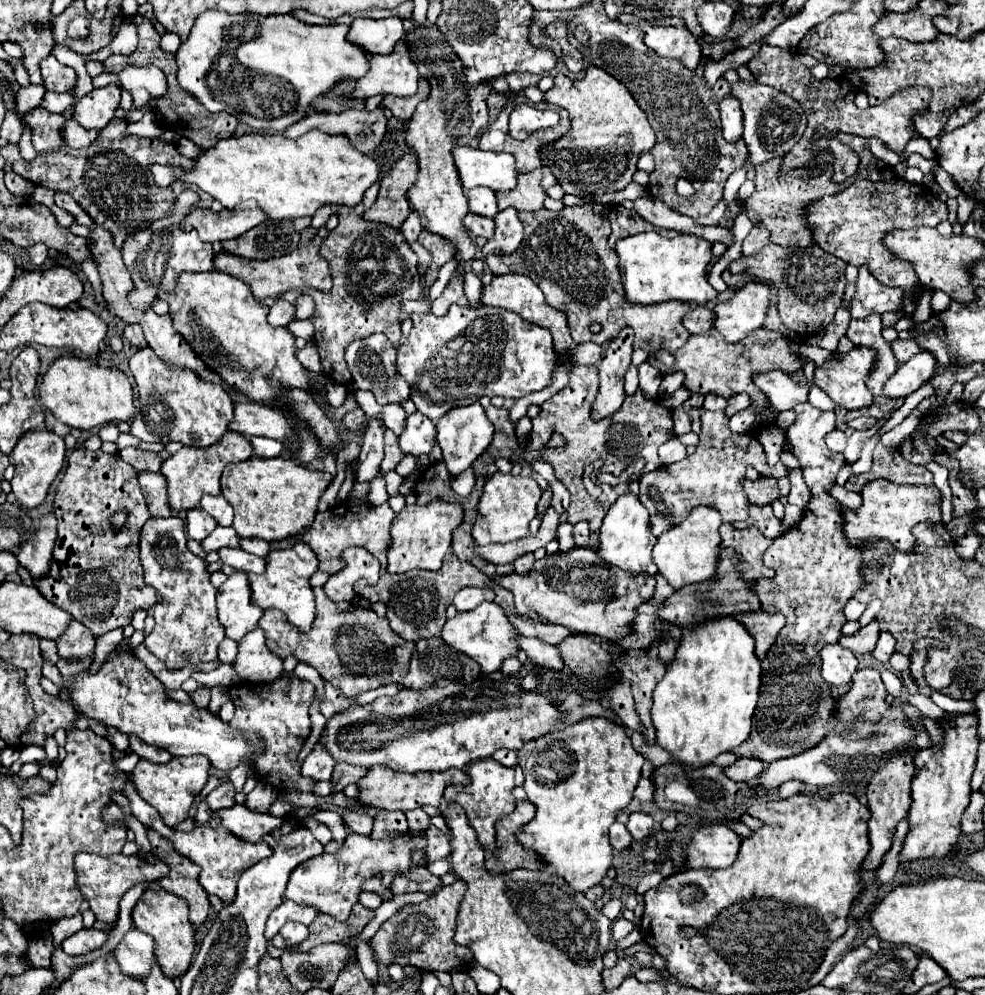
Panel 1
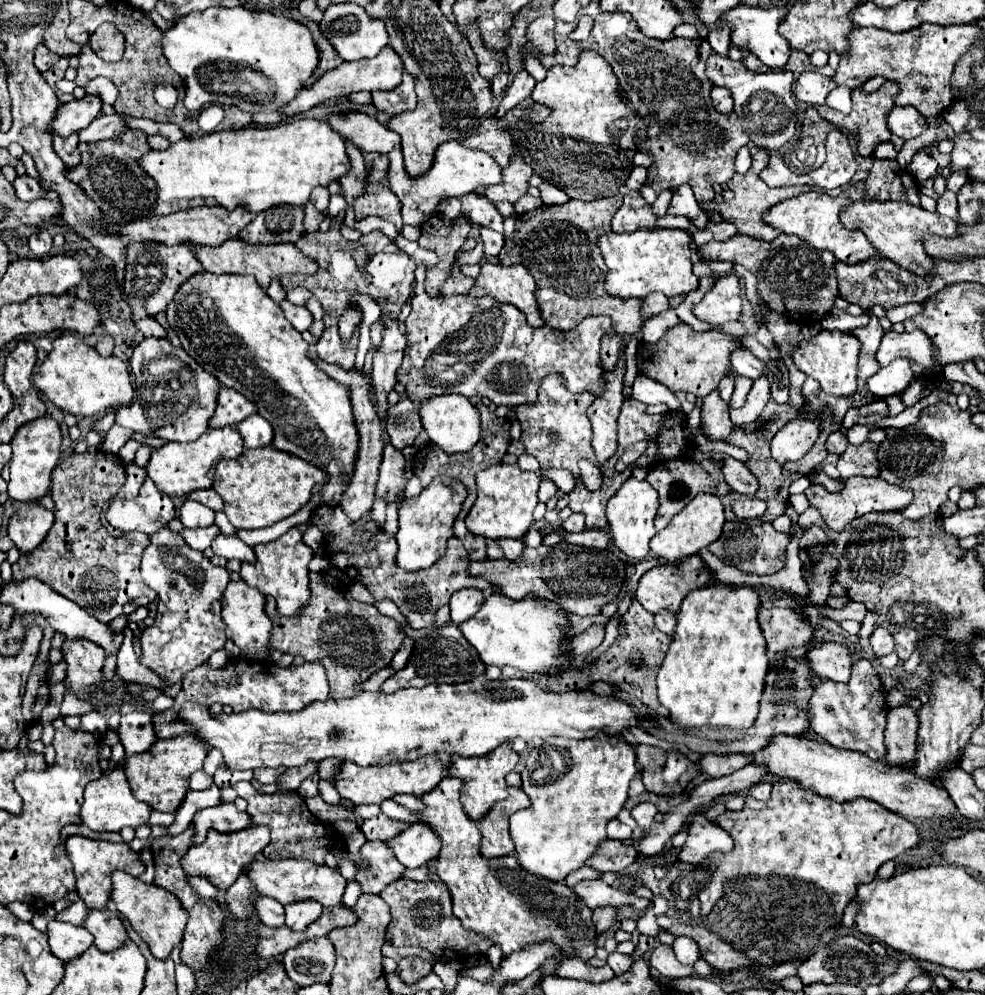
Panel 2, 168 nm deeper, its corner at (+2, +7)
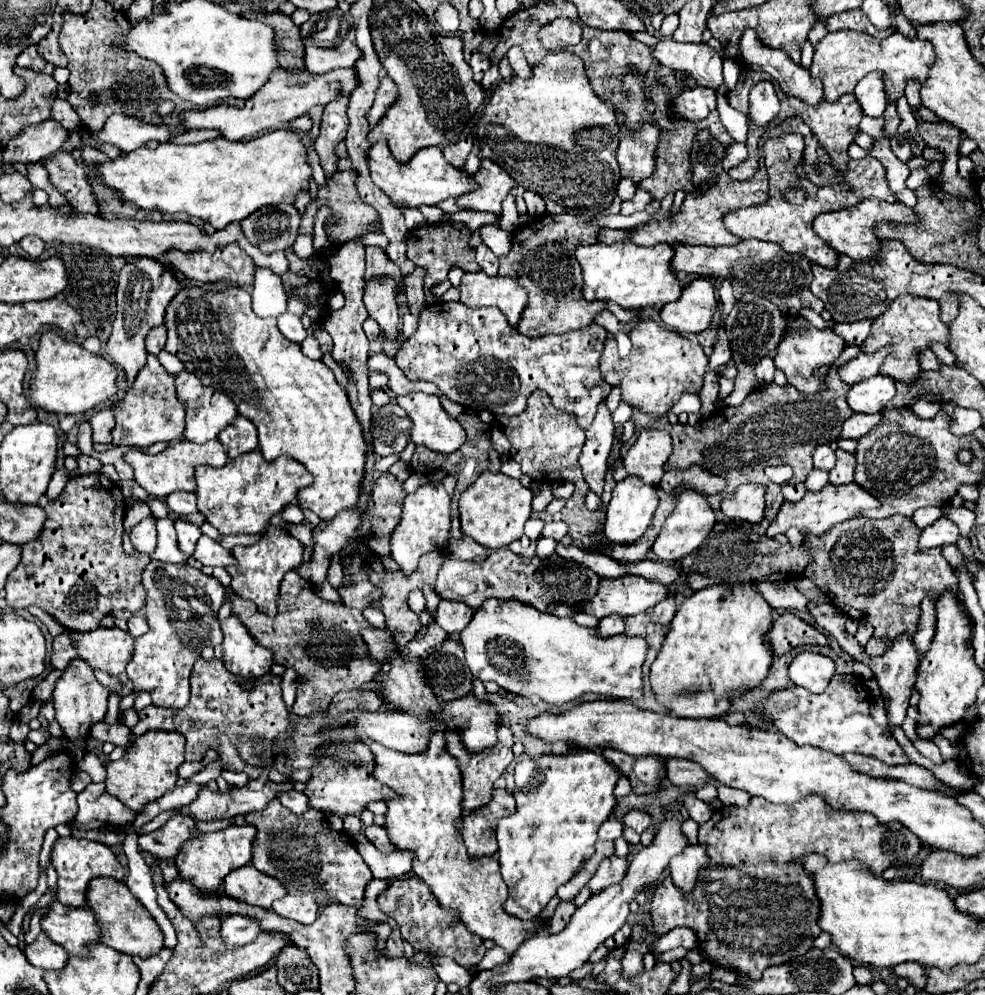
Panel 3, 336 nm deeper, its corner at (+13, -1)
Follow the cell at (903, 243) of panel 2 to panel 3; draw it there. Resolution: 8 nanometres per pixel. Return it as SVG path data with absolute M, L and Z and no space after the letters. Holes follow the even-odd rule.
M870 198L870 200L862 200L860 204L852 206L852 208L844 208L844 210L834 210L834 212L826 212L820 214L814 220L814 230L816 234L828 242L834 250L838 250L840 254L846 254L854 260L876 260L876 256L880 256L880 240L874 234L874 228L882 222L896 222L896 224L918 224L920 218L916 216L916 212L908 206L904 206L902 202L894 202L888 204L884 200L878 198Z

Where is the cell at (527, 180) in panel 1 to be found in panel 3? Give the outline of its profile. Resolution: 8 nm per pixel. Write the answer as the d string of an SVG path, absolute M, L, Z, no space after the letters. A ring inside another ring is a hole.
M482 160L480 170L476 172L476 180L480 184L478 190L460 196L456 202L462 208L500 214L502 200L516 186L516 182L512 180L512 176L508 176L508 172L504 172L504 168L500 168L496 162Z

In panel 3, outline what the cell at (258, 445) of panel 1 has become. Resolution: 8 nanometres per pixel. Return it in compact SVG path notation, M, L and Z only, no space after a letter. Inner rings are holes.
M236 416L236 420L232 420L232 424L228 424L228 428L220 432L218 440L224 444L230 458L236 458L240 454L246 454L258 448L256 428L244 416Z

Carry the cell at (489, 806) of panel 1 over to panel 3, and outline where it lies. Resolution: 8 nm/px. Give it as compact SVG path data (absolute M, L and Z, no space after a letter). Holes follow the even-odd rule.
M500 728L498 730L498 744L492 746L486 752L478 752L478 754L470 754L466 752L466 748L460 742L460 736L456 732L448 732L446 734L446 750L448 754L452 754L456 758L456 762L460 764L460 772L462 772L462 786L464 786L464 796L462 796L462 810L464 812L474 812L476 808L488 804L488 800L492 800L492 790L494 790L494 782L502 776L502 772L506 770L506 766L512 762L514 754L512 754L512 732L508 728Z

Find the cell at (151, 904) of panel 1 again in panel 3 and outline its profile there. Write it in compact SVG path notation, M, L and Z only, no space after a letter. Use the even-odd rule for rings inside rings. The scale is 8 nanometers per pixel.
M96 878L88 886L88 906L96 914L96 922L102 930L100 942L104 942L110 948L116 948L118 952L124 952L128 956L154 956L154 952L160 952L164 948L164 934L152 914L142 906L140 900L134 898L134 894L128 890L124 882L116 882L112 878Z

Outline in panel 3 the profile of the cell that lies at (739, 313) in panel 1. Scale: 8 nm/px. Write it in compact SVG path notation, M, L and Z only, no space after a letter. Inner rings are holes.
M692 280L684 286L682 296L676 302L664 304L660 318L664 324L676 332L702 332L710 326L712 316L718 310L716 290L704 280Z

